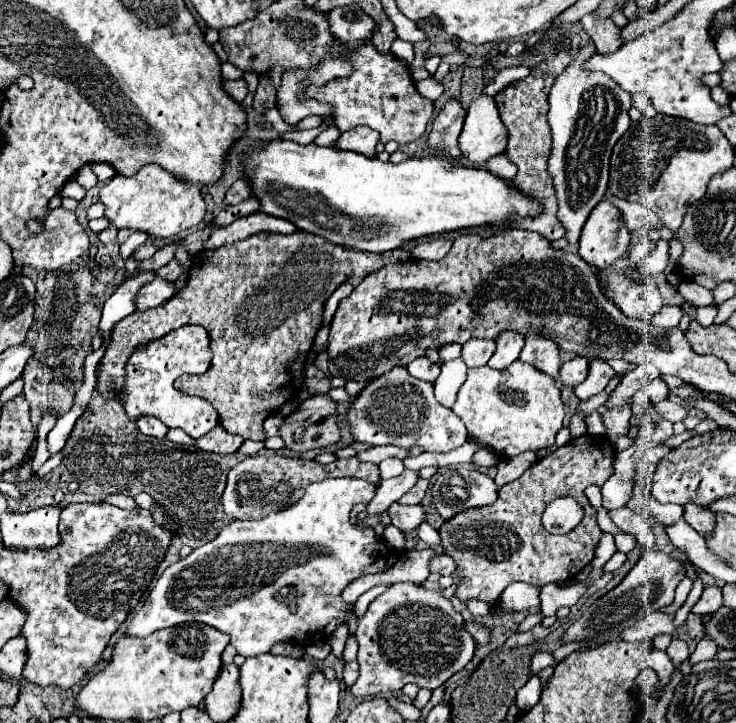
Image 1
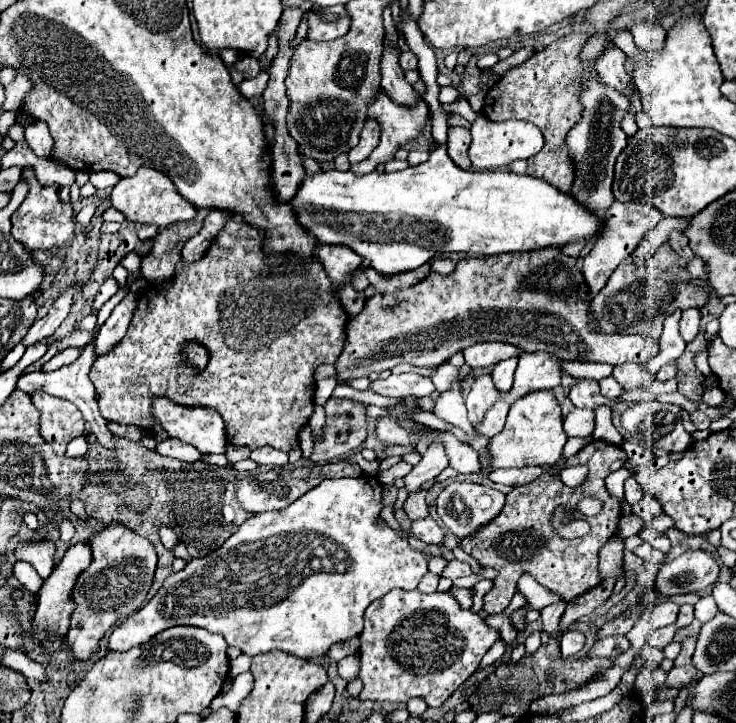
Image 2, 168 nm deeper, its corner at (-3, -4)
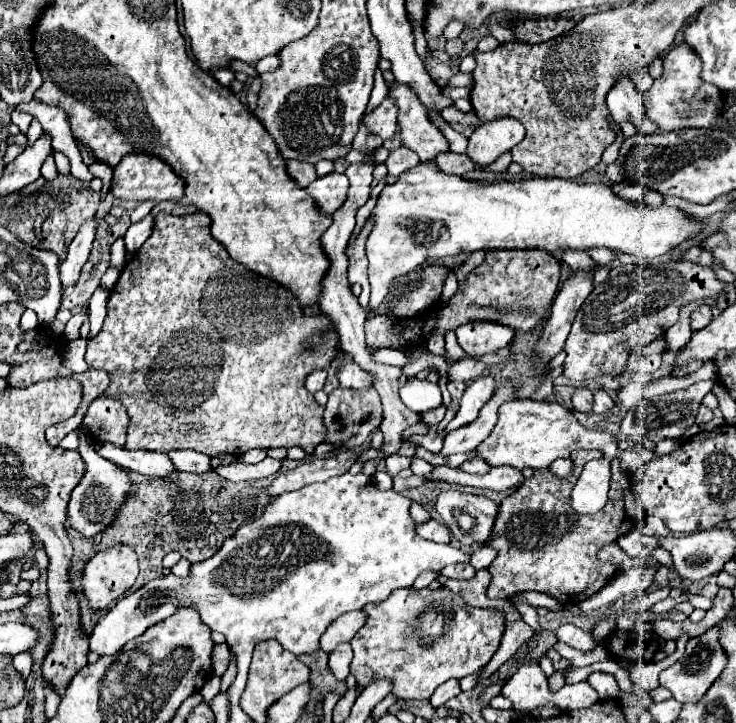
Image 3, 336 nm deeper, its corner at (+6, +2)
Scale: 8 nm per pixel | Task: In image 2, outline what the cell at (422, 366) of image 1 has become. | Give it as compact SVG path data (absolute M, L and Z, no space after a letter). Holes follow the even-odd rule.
M389 374L387 378L375 378L369 384L369 390L381 396L391 396L391 398L423 398L429 396L435 386L431 382L431 378L419 376L419 374Z

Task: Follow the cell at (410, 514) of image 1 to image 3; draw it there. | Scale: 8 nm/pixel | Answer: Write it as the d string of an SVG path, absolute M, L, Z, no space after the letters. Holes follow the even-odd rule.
M428 520L424 524L416 524L416 534L426 540L432 540L432 542L442 542L442 544L450 542L448 528L438 520Z

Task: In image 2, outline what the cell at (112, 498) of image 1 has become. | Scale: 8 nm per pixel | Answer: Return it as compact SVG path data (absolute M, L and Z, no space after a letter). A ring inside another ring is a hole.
M159 528L159 536L161 536L161 542L163 542L163 546L167 548L167 550L173 550L175 548L175 544L179 542L177 540L177 536L175 536L175 532L171 530L171 528Z

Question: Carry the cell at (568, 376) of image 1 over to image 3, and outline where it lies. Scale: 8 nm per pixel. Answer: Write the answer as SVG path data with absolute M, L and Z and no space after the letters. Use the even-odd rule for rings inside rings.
M576 388L572 394L572 406L578 412L592 412L592 392L588 388Z

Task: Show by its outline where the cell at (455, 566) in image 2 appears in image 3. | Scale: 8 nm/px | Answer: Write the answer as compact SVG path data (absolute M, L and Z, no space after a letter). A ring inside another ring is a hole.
M450 564L442 570L442 574L446 578L458 578L458 580L466 580L466 578L472 578L476 574L476 570L470 566L470 564Z

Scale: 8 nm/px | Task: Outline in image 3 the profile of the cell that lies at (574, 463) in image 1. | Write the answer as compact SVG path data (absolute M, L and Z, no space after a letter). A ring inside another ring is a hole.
M574 450L574 474L568 478L556 478L550 470L534 470L510 496L506 496L498 508L494 530L484 546L498 552L490 564L492 582L488 586L488 598L510 598L518 590L536 590L556 598L562 604L578 604L596 594L614 576L616 568L596 558L598 550L624 536L644 522L646 510L636 502L636 490L632 490L632 476L620 470L620 458L612 460L612 478L606 508L590 516L576 516L568 512L568 496L588 460L602 458L600 450Z

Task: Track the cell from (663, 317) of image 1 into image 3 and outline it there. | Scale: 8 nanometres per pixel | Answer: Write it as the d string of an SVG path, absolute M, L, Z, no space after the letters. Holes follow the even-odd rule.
M698 306L698 308L690 314L690 326L692 326L692 332L704 328L710 320L712 320L710 308L708 308L708 306Z

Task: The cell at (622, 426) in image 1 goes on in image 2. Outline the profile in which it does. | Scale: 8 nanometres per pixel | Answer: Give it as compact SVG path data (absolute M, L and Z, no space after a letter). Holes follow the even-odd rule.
M621 364L615 366L613 374L611 374L627 392L639 388L643 382L653 378L653 372L645 368L645 364Z

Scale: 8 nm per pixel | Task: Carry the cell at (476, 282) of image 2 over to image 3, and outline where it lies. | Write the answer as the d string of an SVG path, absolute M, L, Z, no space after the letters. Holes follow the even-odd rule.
M488 250L484 262L458 284L456 294L448 302L432 304L424 310L422 320L420 316L406 320L402 334L394 332L398 322L390 316L368 312L364 324L366 344L370 348L394 348L406 352L426 344L434 332L444 336L448 330L456 330L468 322L498 322L520 334L530 334L536 328L542 330L546 324L546 314L558 292L560 272L562 264L546 250Z

